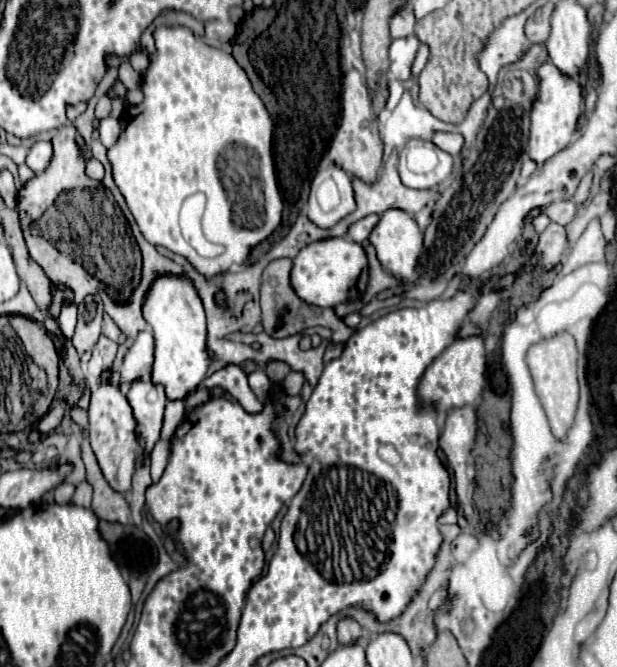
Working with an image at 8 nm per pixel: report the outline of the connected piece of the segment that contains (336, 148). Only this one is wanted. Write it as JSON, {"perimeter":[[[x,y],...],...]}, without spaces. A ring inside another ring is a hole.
{"perimeter":[[[350,71],[344,75],[342,83],[342,123],[330,143],[328,157],[332,163],[342,167],[346,173],[352,177],[364,181],[364,183],[374,183],[380,171],[382,163],[382,141],[380,135],[370,131],[370,119],[374,117],[370,97],[368,97],[368,87],[364,83],[364,77],[358,71]]]}

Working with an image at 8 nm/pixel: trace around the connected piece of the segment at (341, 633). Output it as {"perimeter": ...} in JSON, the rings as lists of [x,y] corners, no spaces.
{"perimeter":[[[350,617],[342,619],[338,623],[338,641],[340,641],[340,645],[352,645],[352,643],[364,641],[362,627],[354,619],[350,619]]]}

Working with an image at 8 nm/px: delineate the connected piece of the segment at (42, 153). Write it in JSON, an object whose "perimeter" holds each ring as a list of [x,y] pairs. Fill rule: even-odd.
{"perimeter":[[[38,141],[34,143],[34,147],[30,149],[28,157],[26,157],[26,165],[34,171],[34,173],[40,173],[48,167],[52,159],[52,143],[48,141]]]}

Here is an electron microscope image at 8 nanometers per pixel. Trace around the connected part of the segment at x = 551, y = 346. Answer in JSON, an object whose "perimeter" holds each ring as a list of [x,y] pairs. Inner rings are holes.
{"perimeter":[[[560,333],[552,339],[544,339],[528,349],[528,367],[536,385],[536,393],[548,415],[552,433],[562,439],[574,423],[578,407],[578,379],[576,379],[576,343],[570,333]]]}

